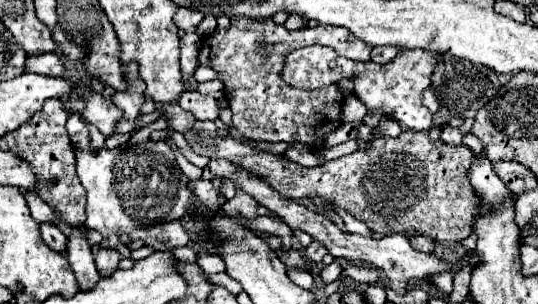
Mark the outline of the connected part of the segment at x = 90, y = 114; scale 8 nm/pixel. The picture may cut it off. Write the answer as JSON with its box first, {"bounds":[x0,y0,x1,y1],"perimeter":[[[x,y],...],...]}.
{"bounds":[78,84,122,136],"perimeter":[[[80,84],[78,90],[82,92],[82,98],[88,102],[82,118],[92,122],[104,136],[114,134],[114,124],[120,120],[122,112],[110,100],[104,100],[100,94],[94,94],[92,90],[86,90]]]}

